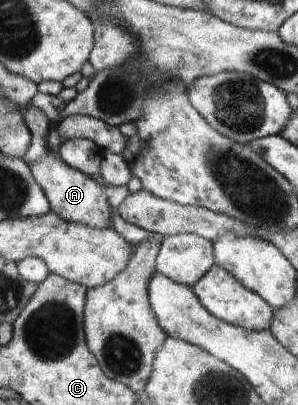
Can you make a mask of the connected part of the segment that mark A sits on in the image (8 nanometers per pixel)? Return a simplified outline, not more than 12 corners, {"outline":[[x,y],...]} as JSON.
{"outline":[[54,151],[31,171],[62,219],[110,229],[126,186],[96,182]]}

